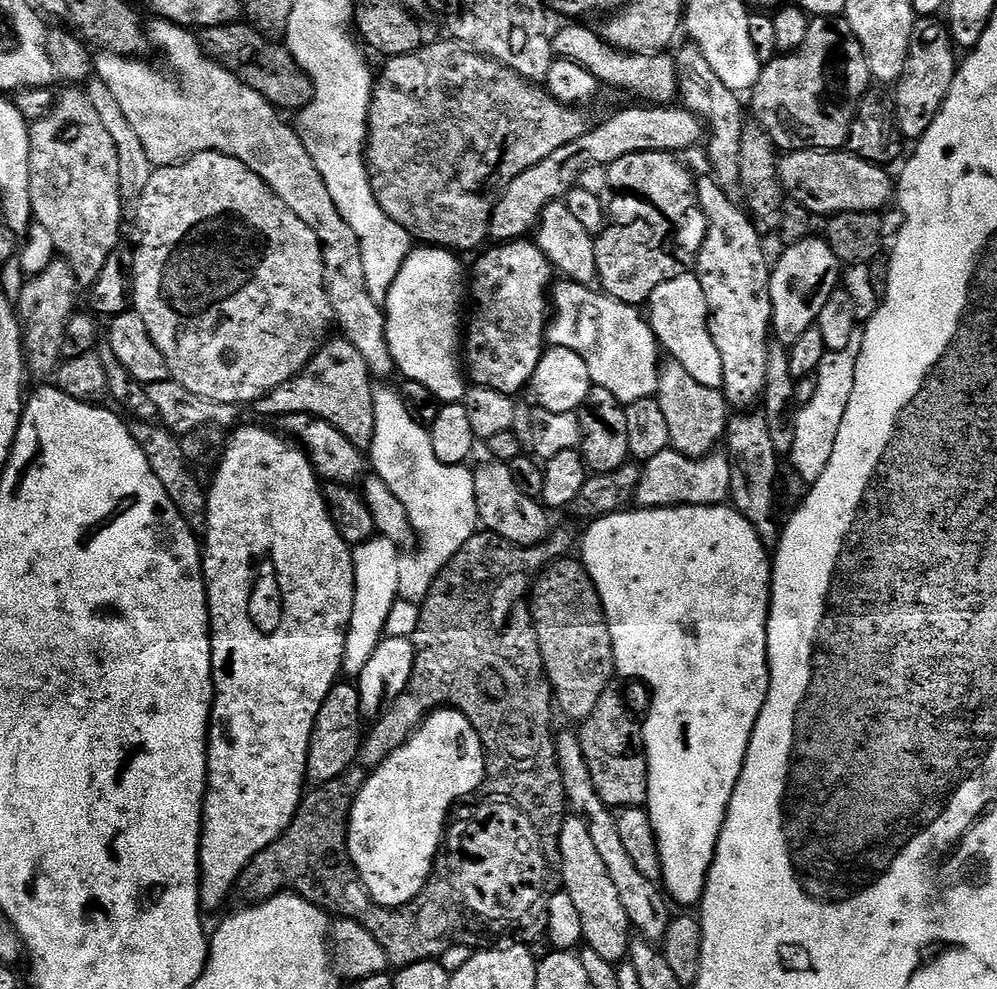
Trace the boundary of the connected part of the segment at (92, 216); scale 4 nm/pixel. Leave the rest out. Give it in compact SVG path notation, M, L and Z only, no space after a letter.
M76 86L65 87L61 92L64 93L55 97L53 108L41 120L31 121L28 129L30 134L30 202L35 223L46 226L47 233L54 240L57 253L68 263L70 270L76 276L77 285L90 286L96 281L98 274L102 274L102 266L106 266L106 258L110 258L110 254L117 251L119 245L116 243L120 240L120 215L126 211L126 208L118 190L118 150L114 150L114 138L110 138L106 126L102 126L102 118L98 118L94 106L90 106L87 95Z

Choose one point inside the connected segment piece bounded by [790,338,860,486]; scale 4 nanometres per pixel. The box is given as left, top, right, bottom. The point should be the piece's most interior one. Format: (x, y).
(815, 427)

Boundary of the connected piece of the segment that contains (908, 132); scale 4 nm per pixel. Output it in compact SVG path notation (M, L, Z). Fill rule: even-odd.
M917 19L910 38L910 50L906 54L906 66L894 85L896 125L905 141L918 141L926 134L926 130L930 130L934 118L938 118L946 102L946 94L950 94L950 86L956 77L958 56L955 56L957 53L954 51L952 35L948 33L947 23L940 21L939 24L938 20Z

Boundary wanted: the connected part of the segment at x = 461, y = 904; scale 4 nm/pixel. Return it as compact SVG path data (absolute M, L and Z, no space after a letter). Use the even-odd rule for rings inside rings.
M478 530L466 542L466 546L462 546L462 550L458 550L458 554L454 554L454 558L447 566L436 576L436 581L430 586L428 597L424 599L424 603L419 605L420 617L418 618L417 630L410 637L412 645L416 648L416 657L414 658L414 674L410 678L410 682L406 686L406 690L402 690L402 694L398 694L398 698L386 711L384 711L380 719L371 725L372 733L367 733L366 739L361 743L358 762L349 766L341 776L334 778L334 782L326 782L319 786L313 787L311 791L301 800L298 810L294 814L294 818L290 822L290 826L280 839L276 840L267 848L262 850L262 854L255 856L250 863L248 869L240 875L238 885L239 891L244 891L249 896L249 901L259 902L269 900L271 896L281 895L285 889L291 890L295 895L301 896L314 906L327 909L329 913L335 914L337 917L353 920L358 922L366 930L370 930L370 934L374 934L374 938L378 942L378 946L382 946L382 950L386 950L389 965L395 966L397 969L410 966L414 962L422 962L423 960L431 960L433 958L443 957L446 950L450 950L454 946L466 946L473 950L487 950L490 948L499 948L515 932L524 932L527 928L535 926L536 922L543 919L543 908L547 905L547 901L561 889L566 882L562 867L562 846L560 845L560 831L566 819L566 801L564 799L564 783L562 782L562 774L560 767L556 761L556 742L554 739L554 731L552 732L552 712L554 713L554 693L552 685L548 682L548 675L544 672L544 663L542 662L542 654L540 647L532 642L532 652L524 652L524 642L520 643L517 648L480 648L480 630L502 630L500 628L482 628L484 622L482 614L496 614L497 608L494 604L482 604L480 600L498 600L498 598L484 598L484 596L501 596L507 594L511 588L527 589L530 584L530 578L535 577L549 563L550 555L544 546L539 547L520 547L511 544L506 538L500 537L496 533L485 530ZM442 708L452 708L470 722L470 726L474 726L474 730L480 735L480 740L484 744L484 759L486 761L486 771L484 774L484 782L478 793L478 804L474 810L474 818L479 826L474 826L470 830L470 836L467 838L464 854L460 858L460 862L456 863L454 868L448 873L433 874L428 877L424 888L416 896L416 899L410 904L398 909L381 908L380 905L372 903L372 897L365 890L364 885L360 882L360 877L356 874L356 869L352 867L352 859L348 853L348 817L352 815L352 801L356 799L356 795L362 790L362 786L367 782L369 775L380 767L380 763L386 759L394 750L398 750L404 744L408 743L408 739L412 737L412 733L432 715L433 712Z

